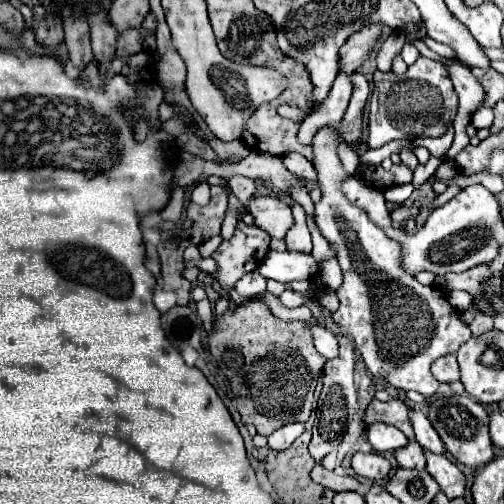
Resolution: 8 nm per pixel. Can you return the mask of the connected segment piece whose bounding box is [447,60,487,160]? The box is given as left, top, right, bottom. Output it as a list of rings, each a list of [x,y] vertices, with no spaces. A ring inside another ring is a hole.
[[[453,60],[453,64],[447,64],[447,70],[451,70],[451,80],[455,86],[455,92],[459,94],[459,110],[457,116],[453,120],[453,128],[455,128],[455,138],[451,144],[451,152],[447,154],[449,160],[453,160],[457,156],[457,152],[469,144],[469,136],[465,132],[471,114],[483,106],[483,102],[487,100],[487,92],[485,88],[477,82],[477,78],[471,74],[469,68],[457,64]]]

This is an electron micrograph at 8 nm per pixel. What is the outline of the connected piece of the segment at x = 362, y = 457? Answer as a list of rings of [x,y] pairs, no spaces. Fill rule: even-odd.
[[[375,452],[353,454],[351,466],[357,476],[369,478],[369,480],[383,480],[383,478],[387,478],[387,474],[391,470],[389,460],[385,460],[381,454],[375,454]]]

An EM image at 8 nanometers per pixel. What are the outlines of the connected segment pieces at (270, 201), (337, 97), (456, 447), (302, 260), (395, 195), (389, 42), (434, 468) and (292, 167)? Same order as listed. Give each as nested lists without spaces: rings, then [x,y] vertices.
[[[253,196],[247,204],[247,212],[253,216],[253,224],[271,238],[283,238],[293,220],[291,206],[275,196]]]
[[[339,74],[337,80],[333,82],[331,94],[327,98],[327,104],[323,104],[323,108],[319,108],[317,112],[313,112],[301,126],[299,126],[299,144],[309,144],[311,136],[315,136],[315,132],[319,130],[319,126],[323,124],[339,124],[339,120],[343,118],[347,106],[349,106],[349,98],[351,98],[351,82],[349,76]]]
[[[451,396],[451,398],[437,400],[429,408],[429,420],[431,420],[433,428],[437,430],[439,438],[443,440],[447,452],[457,462],[461,462],[461,464],[465,464],[473,470],[479,470],[493,460],[495,452],[493,452],[493,442],[491,442],[491,436],[489,436],[489,414],[473,398]]]
[[[269,252],[259,266],[265,278],[289,284],[293,280],[311,280],[317,274],[317,262],[303,252]]]
[[[412,184],[397,185],[387,189],[384,192],[384,198],[387,202],[402,204],[409,198],[413,190]]]
[[[395,31],[383,42],[383,46],[381,46],[379,52],[377,52],[377,68],[379,68],[381,72],[383,72],[383,70],[391,70],[391,60],[393,60],[397,54],[400,54],[405,40],[405,34]]]
[[[425,450],[425,458],[427,458],[427,472],[435,478],[443,494],[449,496],[449,500],[461,498],[465,492],[465,482],[467,482],[463,472],[447,456]]]
[[[289,152],[287,156],[281,156],[285,168],[295,174],[295,176],[301,176],[305,180],[309,180],[309,184],[315,184],[315,170],[311,168],[311,162],[299,154],[299,152]]]

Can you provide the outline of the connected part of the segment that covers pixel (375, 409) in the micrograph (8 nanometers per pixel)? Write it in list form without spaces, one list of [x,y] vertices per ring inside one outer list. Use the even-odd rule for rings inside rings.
[[[371,400],[371,404],[367,406],[365,414],[363,414],[363,422],[369,426],[373,422],[385,422],[391,424],[395,428],[399,428],[409,440],[413,440],[413,432],[411,432],[411,422],[409,422],[409,406],[401,400],[389,400],[389,402],[379,402],[379,400]]]

